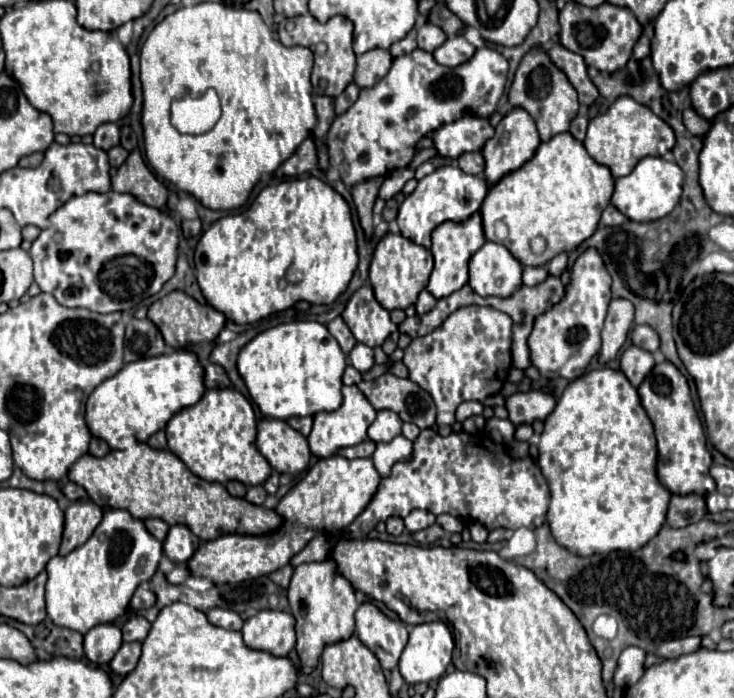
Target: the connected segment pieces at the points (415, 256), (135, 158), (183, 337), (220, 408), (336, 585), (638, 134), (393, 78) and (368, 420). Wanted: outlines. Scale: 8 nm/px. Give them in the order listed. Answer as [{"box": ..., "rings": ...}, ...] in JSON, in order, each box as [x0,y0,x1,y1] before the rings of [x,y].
[{"box":[370,234,434,310],"rings":[[[386,234],[372,256],[370,262],[370,284],[374,288],[374,296],[376,300],[386,308],[386,310],[394,310],[394,308],[402,308],[406,310],[408,306],[412,306],[420,294],[420,290],[426,288],[430,272],[432,272],[434,260],[432,260],[432,252],[426,250],[424,246],[414,244],[412,240],[400,236],[400,234]]]},{"box":[112,148,168,208],"rings":[[[134,148],[128,160],[118,168],[116,176],[112,178],[112,190],[130,192],[138,196],[138,200],[154,208],[162,208],[166,204],[166,194],[168,194],[166,186],[148,168],[138,148]]]},{"box":[148,290,226,348],"rings":[[[180,290],[170,292],[164,298],[156,300],[148,308],[148,318],[158,326],[166,344],[172,348],[186,348],[196,342],[212,342],[218,338],[218,334],[226,322],[222,312],[218,312],[210,304],[198,304],[192,296],[188,296],[186,292],[180,292]]]},{"box":[166,388,272,486],"rings":[[[224,388],[224,390],[208,390],[202,400],[190,408],[184,408],[182,412],[174,414],[172,420],[166,426],[168,436],[168,450],[174,452],[198,478],[208,482],[220,482],[226,484],[230,480],[238,480],[246,486],[258,486],[268,480],[272,474],[272,466],[268,460],[258,452],[254,440],[256,440],[256,416],[252,404],[236,390]]]},{"box":[288,558,358,672],"rings":[[[326,558],[324,562],[300,564],[294,568],[290,586],[288,586],[288,602],[290,612],[296,618],[296,652],[300,660],[302,672],[312,672],[322,648],[326,644],[348,638],[354,632],[354,612],[358,608],[354,586],[336,570],[336,562]]]},{"box":[584,96,674,178],"rings":[[[630,96],[618,98],[604,114],[592,118],[588,124],[588,134],[584,138],[588,154],[598,164],[608,166],[614,178],[628,176],[634,166],[646,156],[664,156],[668,150],[672,150],[674,142],[674,130],[650,108],[638,104]]]},{"box":[326,46,506,188],"rings":[[[488,46],[476,50],[468,62],[454,68],[440,66],[424,50],[394,58],[390,72],[376,86],[360,90],[358,100],[332,122],[326,136],[330,166],[340,172],[348,188],[408,166],[418,152],[416,144],[428,132],[456,122],[468,112],[478,118],[490,118],[504,92],[506,74],[506,58]]]},{"box":[308,384,376,458],"rings":[[[354,384],[344,386],[342,396],[344,396],[344,402],[342,402],[342,406],[338,410],[334,410],[334,412],[318,412],[314,416],[314,428],[312,428],[310,436],[308,436],[308,444],[310,444],[312,454],[316,454],[318,458],[326,458],[326,456],[334,454],[340,448],[348,448],[348,446],[356,446],[360,442],[364,442],[366,440],[366,430],[376,418],[374,406],[358,390],[358,386],[354,386]]]}]

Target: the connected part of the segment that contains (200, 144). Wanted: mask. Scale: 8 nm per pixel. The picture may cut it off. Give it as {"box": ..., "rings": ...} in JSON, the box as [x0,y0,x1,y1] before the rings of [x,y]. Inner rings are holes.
{"box":[140,2,316,208],"rings":[[[202,2],[176,10],[154,26],[140,50],[140,80],[144,92],[142,126],[148,164],[158,178],[170,180],[180,190],[190,192],[206,208],[240,208],[248,200],[260,176],[264,172],[274,172],[294,154],[298,144],[312,134],[316,126],[310,86],[312,66],[312,52],[304,46],[282,46],[274,40],[258,12],[228,8],[218,2]],[[208,88],[214,88],[222,102],[218,124],[204,134],[180,134],[170,122],[172,100],[192,92],[206,92]]]}

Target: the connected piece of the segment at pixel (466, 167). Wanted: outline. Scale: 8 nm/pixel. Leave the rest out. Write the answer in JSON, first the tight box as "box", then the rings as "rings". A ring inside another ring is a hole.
{"box":[456,150,486,174],"rings":[[[476,150],[476,152],[466,152],[466,154],[462,154],[456,162],[458,162],[458,166],[460,166],[466,174],[482,174],[482,172],[484,172],[484,166],[486,166],[484,156],[482,156],[480,150]]]}

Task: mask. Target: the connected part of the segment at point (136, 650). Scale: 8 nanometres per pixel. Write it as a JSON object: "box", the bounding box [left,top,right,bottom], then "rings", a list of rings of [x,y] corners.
{"box":[110,642,142,676],"rings":[[[126,642],[116,652],[116,656],[112,658],[110,670],[116,672],[116,674],[126,676],[126,674],[130,674],[136,668],[140,656],[142,656],[142,642]]]}

